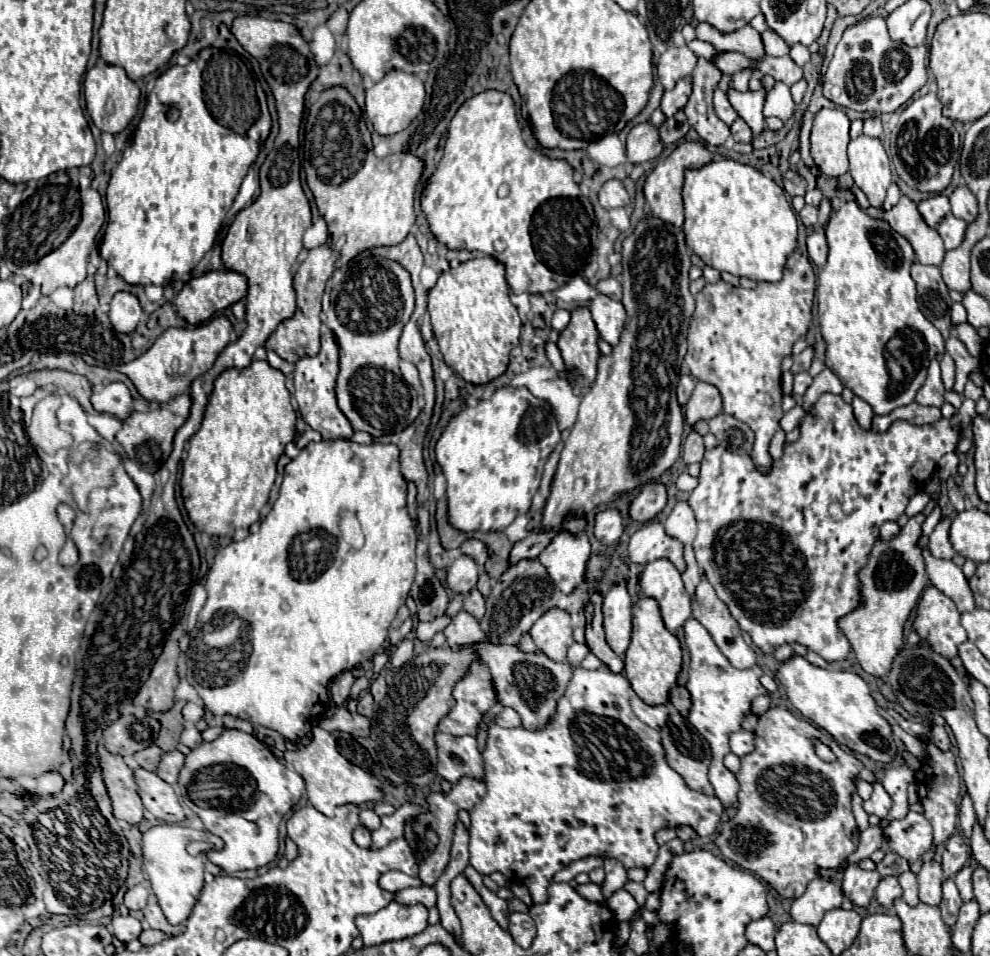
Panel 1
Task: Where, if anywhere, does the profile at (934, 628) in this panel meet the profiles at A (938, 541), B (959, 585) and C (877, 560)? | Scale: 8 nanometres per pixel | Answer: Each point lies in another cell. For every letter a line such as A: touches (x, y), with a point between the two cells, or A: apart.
A: apart
B: touches (947, 596)
C: touches (921, 595)

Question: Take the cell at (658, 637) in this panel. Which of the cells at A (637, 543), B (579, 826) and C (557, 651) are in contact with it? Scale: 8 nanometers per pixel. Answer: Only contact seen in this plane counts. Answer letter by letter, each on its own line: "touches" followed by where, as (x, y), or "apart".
A: apart
B: touches (628, 681)
C: apart

